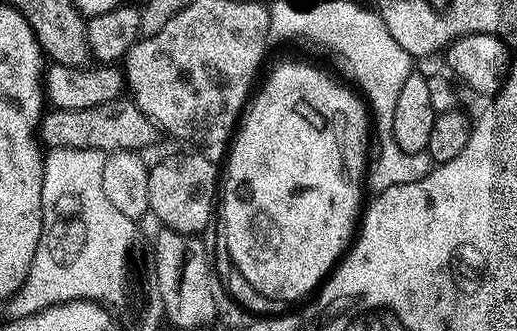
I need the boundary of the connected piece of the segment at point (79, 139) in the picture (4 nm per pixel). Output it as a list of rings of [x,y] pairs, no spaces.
[[[131,100],[107,102],[94,108],[81,110],[49,109],[40,119],[38,137],[45,147],[70,148],[71,150],[135,150],[144,152],[156,142],[158,128],[136,107]]]

